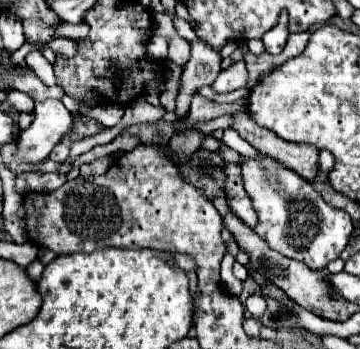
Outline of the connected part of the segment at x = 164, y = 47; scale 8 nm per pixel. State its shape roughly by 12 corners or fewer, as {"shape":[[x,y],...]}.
{"shape":[[152,36],[148,56],[162,62],[168,56],[168,40]]}

